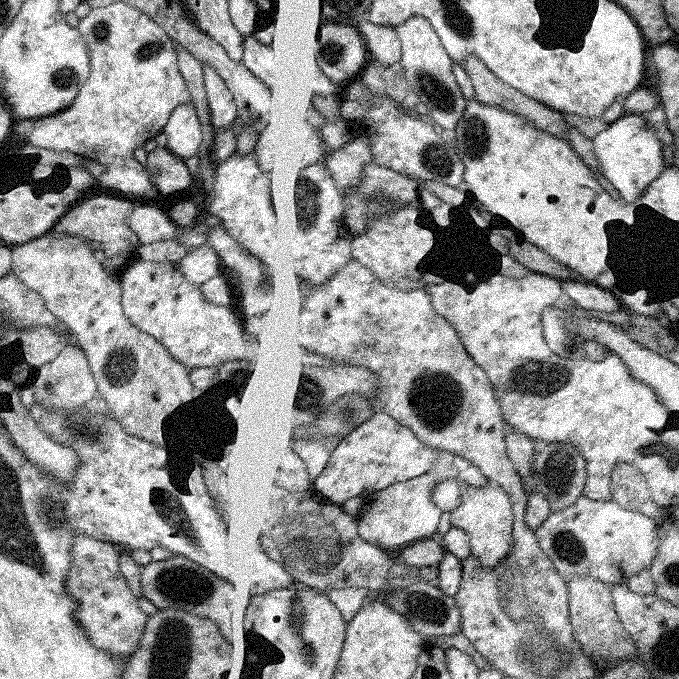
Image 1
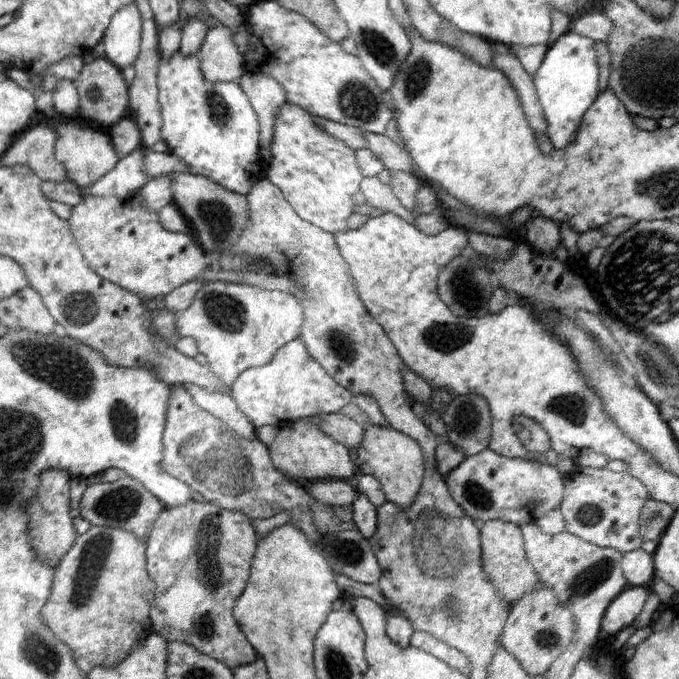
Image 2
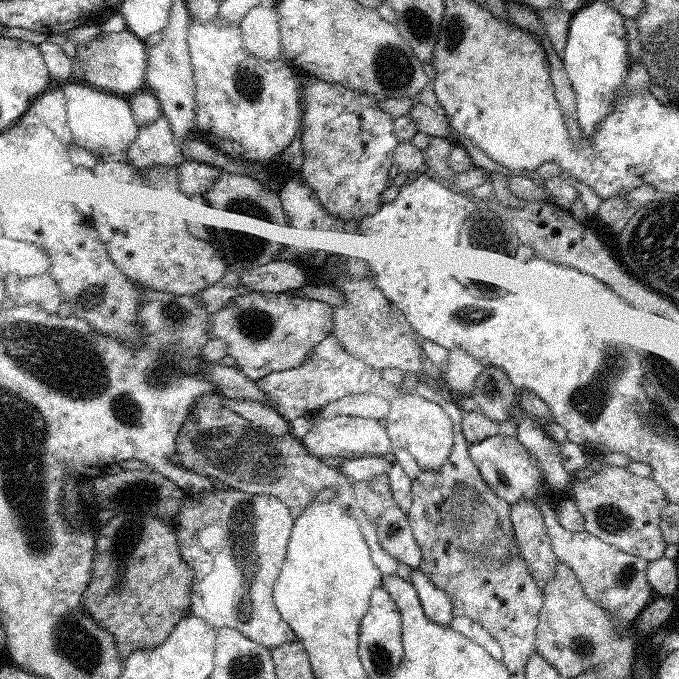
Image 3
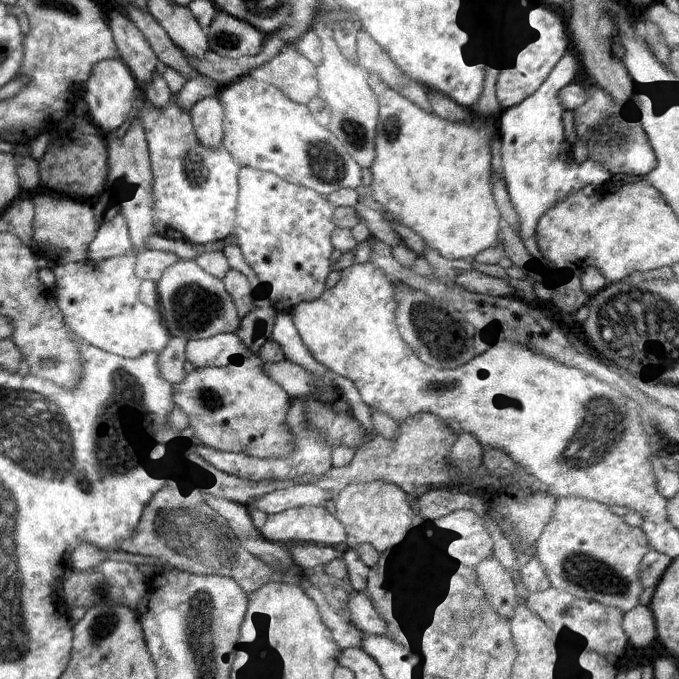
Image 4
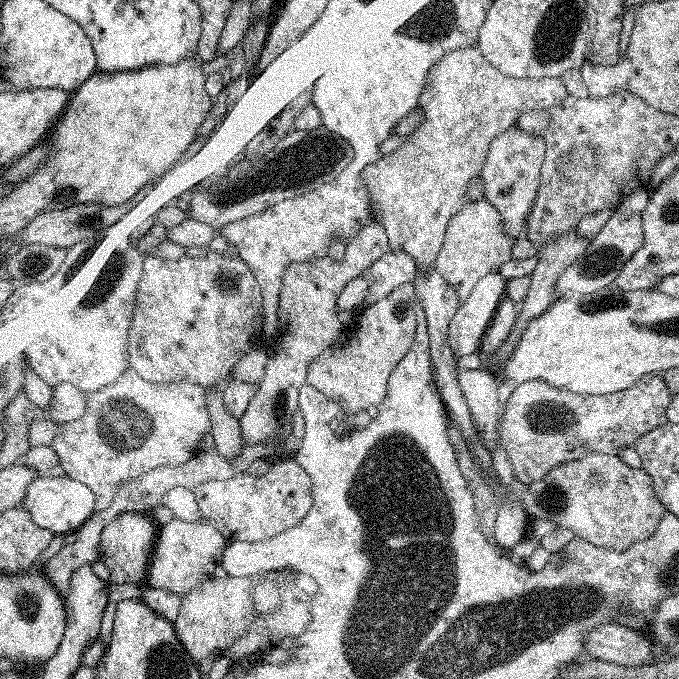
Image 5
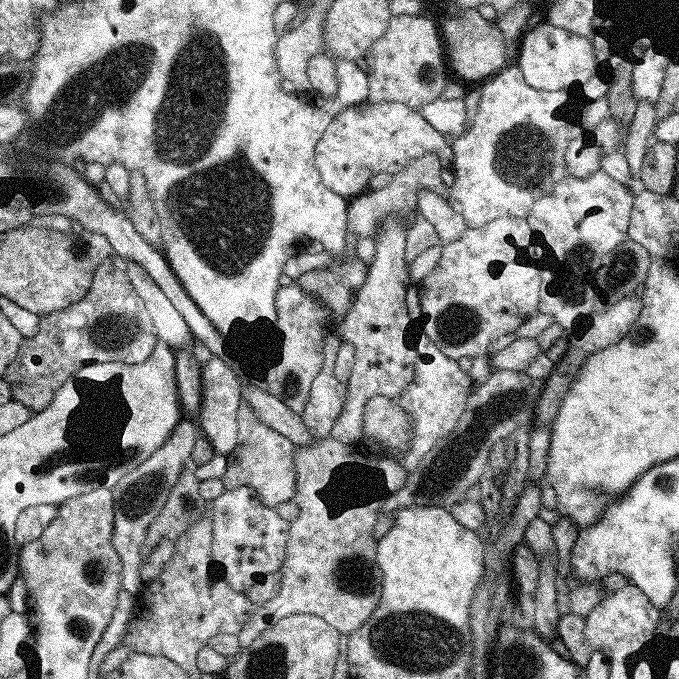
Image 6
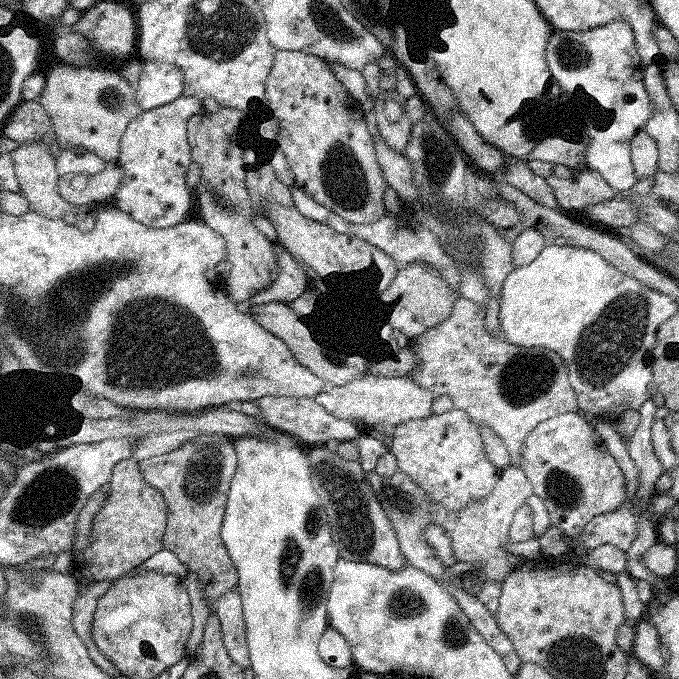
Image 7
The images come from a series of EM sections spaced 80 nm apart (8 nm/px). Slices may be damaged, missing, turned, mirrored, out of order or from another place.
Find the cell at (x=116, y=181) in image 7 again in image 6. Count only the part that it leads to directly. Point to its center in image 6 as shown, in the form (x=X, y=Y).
(x=322, y=74)

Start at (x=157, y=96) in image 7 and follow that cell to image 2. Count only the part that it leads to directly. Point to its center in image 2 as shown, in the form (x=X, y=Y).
(x=129, y=176)

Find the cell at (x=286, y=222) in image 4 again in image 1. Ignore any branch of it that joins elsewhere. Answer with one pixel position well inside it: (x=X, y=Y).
(x=398, y=247)

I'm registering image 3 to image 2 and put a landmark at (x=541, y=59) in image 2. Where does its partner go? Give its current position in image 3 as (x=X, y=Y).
(x=566, y=30)

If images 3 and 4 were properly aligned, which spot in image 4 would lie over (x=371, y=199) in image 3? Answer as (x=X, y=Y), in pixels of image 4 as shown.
(x=309, y=285)

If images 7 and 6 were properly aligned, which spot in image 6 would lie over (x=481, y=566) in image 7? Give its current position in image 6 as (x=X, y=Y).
(x=163, y=625)

